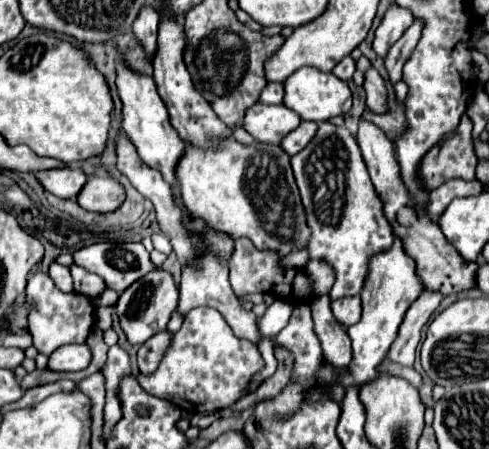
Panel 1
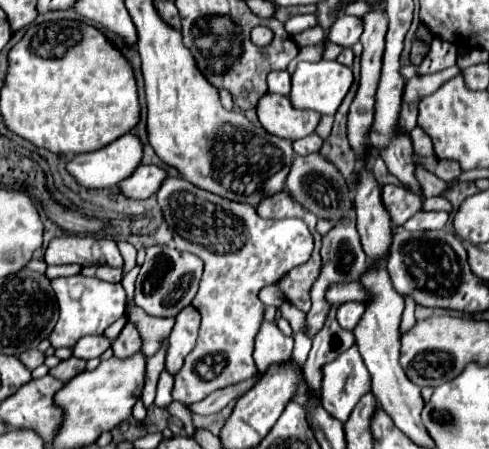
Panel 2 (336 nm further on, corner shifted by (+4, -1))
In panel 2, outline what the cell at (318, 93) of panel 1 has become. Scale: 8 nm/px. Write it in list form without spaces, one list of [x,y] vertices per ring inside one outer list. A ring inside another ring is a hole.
[[[320,61],[320,63],[300,63],[292,75],[292,93],[290,101],[296,109],[312,109],[322,115],[334,115],[346,97],[352,85],[352,69],[340,65],[338,61]]]

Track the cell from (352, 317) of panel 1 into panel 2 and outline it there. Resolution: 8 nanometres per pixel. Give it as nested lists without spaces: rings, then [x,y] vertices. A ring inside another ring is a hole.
[[[356,301],[340,305],[338,311],[336,311],[336,319],[338,319],[340,327],[344,327],[346,331],[352,331],[356,327],[356,323],[360,321],[364,309],[366,309],[366,305],[364,303],[356,303]]]

